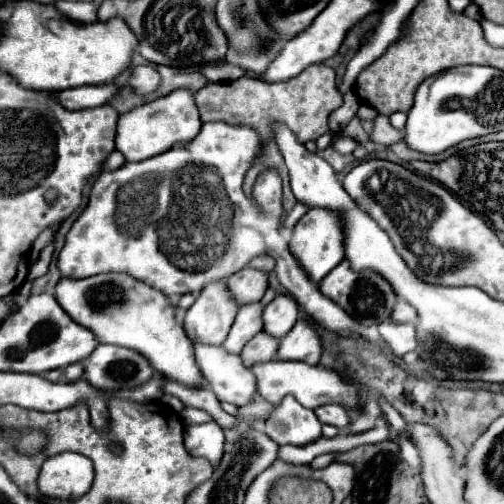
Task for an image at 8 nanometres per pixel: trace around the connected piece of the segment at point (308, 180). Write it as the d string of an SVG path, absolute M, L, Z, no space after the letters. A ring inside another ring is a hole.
M273 123L273 137L279 147L279 153L285 159L285 165L289 169L289 179L291 179L291 189L295 197L309 207L329 207L333 211L339 211L345 215L345 201L351 201L347 191L343 191L343 185L337 181L333 167L325 159L321 159L317 153L309 153L303 143L297 141L295 135L291 135L291 129L283 123Z

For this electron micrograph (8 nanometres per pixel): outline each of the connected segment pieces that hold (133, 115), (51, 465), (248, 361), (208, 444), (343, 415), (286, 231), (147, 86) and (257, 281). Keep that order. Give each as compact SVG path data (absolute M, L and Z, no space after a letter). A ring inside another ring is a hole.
M175 89L165 97L143 103L123 113L117 121L115 149L121 151L127 161L143 161L159 153L165 153L177 143L191 141L193 137L197 137L199 129L201 129L201 119L197 105L193 101L193 93L189 89Z
M61 453L49 457L39 473L39 491L49 497L77 499L91 489L93 467L91 459L79 453Z
M259 331L241 351L241 359L245 363L245 367L251 367L253 363L263 363L275 357L279 347L279 339L275 339L273 335Z
M217 423L187 425L183 433L183 443L193 457L205 457L211 465L217 465L223 455L225 435Z
M321 405L321 407L315 409L315 413L317 413L317 417L319 417L321 423L335 425L339 429L345 427L345 425L349 425L349 421L351 421L347 409L341 407L341 405Z
M297 202L292 211L290 211L286 215L283 221L283 225L280 229L280 233L283 237L285 237L285 239L292 238L293 230L296 223L303 215L305 215L308 212L308 210L309 208L307 206L305 206L301 202Z
M149 64L141 65L141 67L135 67L133 69L133 75L131 75L131 85L137 93L149 93L149 91L155 91L157 85L159 85L159 73L155 71L154 67L149 67Z
M243 267L235 275L231 275L227 279L227 283L229 283L229 289L233 291L237 303L247 305L247 303L253 303L253 301L261 301L263 293L269 287L267 279L269 279L269 273L257 271L253 267Z

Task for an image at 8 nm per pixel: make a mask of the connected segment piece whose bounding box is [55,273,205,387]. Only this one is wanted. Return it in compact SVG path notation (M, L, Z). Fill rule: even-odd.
M103 273L87 279L61 277L55 285L55 297L71 319L91 329L101 343L133 343L121 347L129 347L145 355L157 373L189 387L205 385L205 379L195 363L191 341L175 317L175 307L161 291L125 273Z

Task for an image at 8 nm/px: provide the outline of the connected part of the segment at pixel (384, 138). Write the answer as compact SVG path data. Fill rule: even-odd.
M377 115L377 117L373 119L373 133L369 135L369 139L371 139L373 143L393 145L393 143L397 143L397 141L403 139L403 133L397 131L397 129L393 129L393 127L389 125L389 117L387 117L387 115Z

